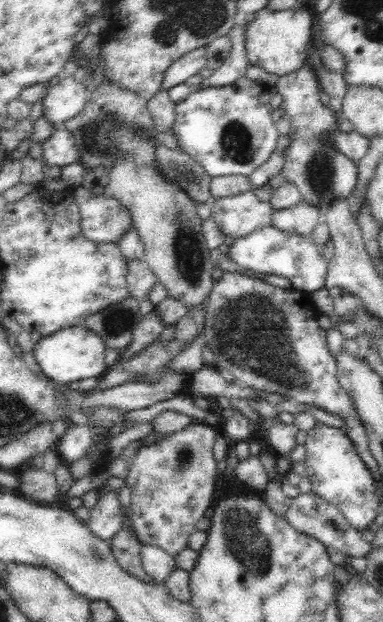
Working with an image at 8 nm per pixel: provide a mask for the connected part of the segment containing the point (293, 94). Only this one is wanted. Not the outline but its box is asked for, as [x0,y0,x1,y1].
[273,60,358,210]

